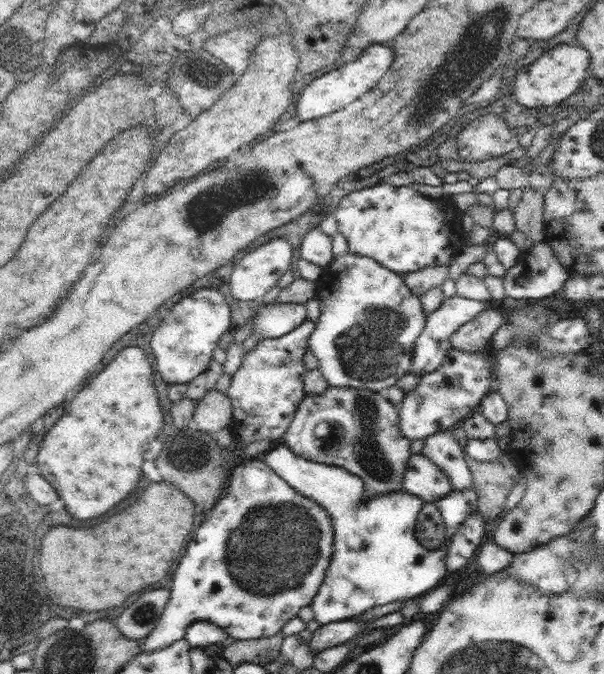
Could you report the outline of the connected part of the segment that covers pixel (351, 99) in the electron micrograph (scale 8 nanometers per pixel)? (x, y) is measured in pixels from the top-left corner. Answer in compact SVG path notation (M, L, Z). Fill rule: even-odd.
M382 43L368 46L356 60L335 68L306 85L298 100L297 117L300 121L316 120L357 102L362 94L366 94L368 90L372 89L374 83L384 76L384 72L392 66L392 61L394 61L392 60L392 48L382 45Z

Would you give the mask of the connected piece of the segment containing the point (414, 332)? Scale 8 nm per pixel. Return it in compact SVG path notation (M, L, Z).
M347 251L337 255L328 270L324 271L321 316L310 334L308 350L317 358L318 368L329 386L380 391L394 386L400 377L411 371L414 345L426 325L426 312L420 303L420 296L408 288L403 275L372 258L353 253Z

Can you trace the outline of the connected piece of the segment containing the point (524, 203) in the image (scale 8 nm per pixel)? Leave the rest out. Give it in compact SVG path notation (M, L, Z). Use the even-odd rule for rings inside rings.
M528 187L522 190L520 205L512 210L515 217L516 230L524 232L533 240L534 246L526 251L532 253L536 244L544 239L545 224L543 220L544 195Z

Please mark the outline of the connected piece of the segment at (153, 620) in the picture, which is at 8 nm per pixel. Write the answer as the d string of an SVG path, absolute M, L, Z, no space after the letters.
M158 588L158 590L146 592L120 614L120 618L116 620L116 626L128 639L146 638L156 628L170 594L171 590L168 588Z

